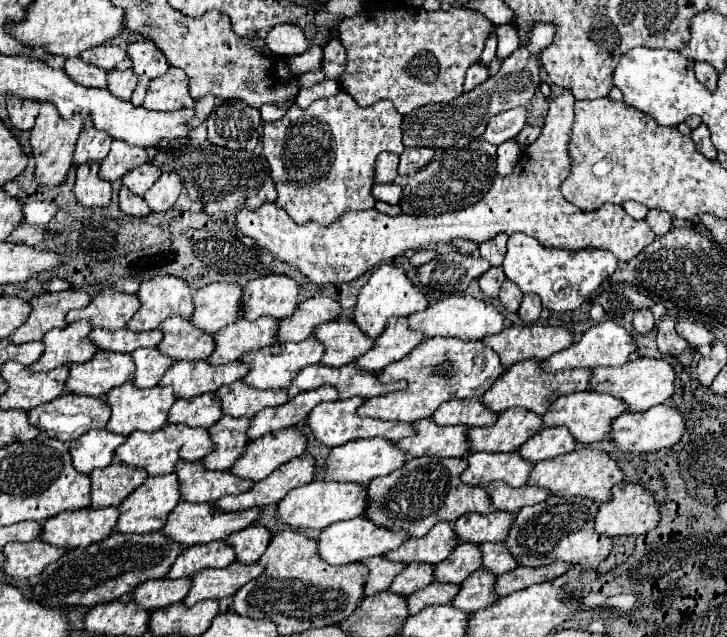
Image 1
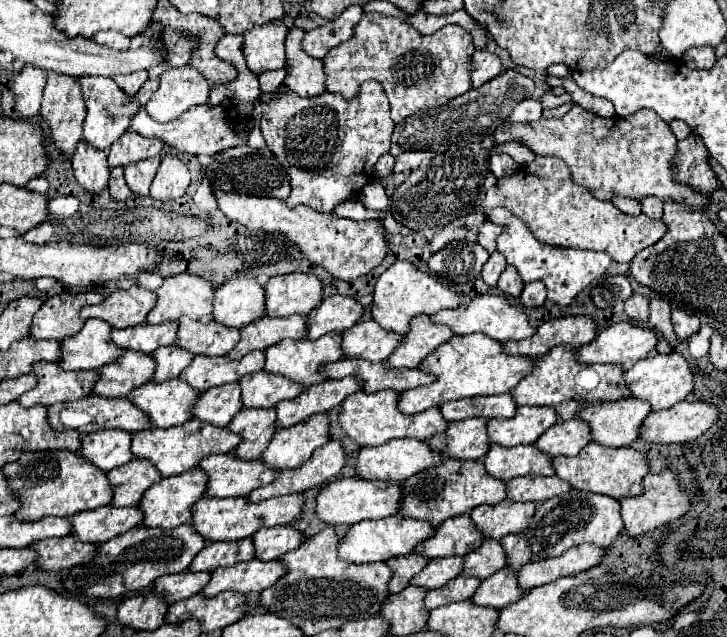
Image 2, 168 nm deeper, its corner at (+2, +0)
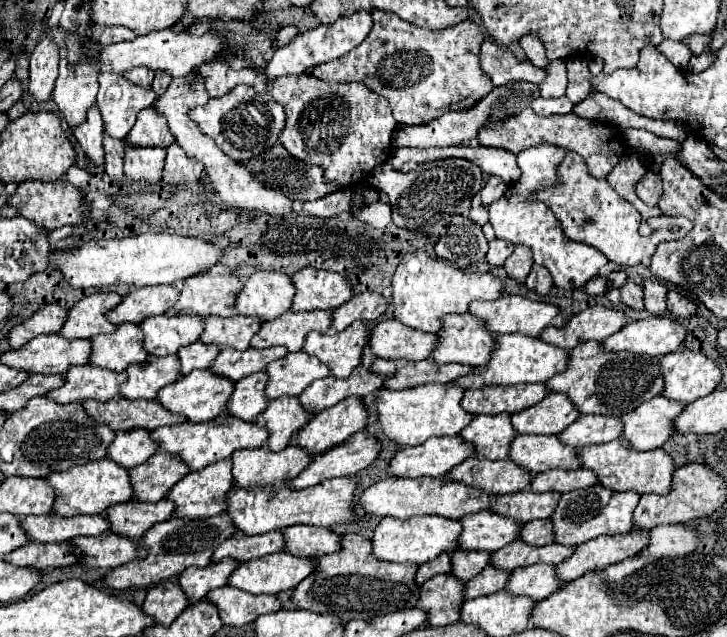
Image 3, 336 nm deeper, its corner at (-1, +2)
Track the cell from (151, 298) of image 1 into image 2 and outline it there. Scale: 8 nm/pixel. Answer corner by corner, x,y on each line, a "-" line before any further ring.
169,275
163,279
163,285
155,291
157,293
157,303
155,307
147,313
147,321
151,325
159,325
165,321
177,321
179,317
187,315
191,319
203,319
209,321
211,319
211,311
213,311
213,287
209,281
195,277
195,275

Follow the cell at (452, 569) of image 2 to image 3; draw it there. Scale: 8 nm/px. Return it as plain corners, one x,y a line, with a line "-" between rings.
458,549
452,555
452,565
454,565
452,575
466,583
466,581
474,579
490,563
490,557
492,555
488,551
466,551
466,549

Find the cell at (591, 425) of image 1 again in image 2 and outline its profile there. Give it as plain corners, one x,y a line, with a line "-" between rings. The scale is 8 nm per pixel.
627,397
619,401
579,403
577,417
591,427
591,437
599,445
625,447
637,439
639,423
651,413
647,403

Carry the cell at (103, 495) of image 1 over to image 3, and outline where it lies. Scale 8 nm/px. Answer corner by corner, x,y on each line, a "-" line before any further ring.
158,451
142,465
130,471
134,485
134,497
138,501
160,501
182,477
190,473
190,467
178,459
178,455

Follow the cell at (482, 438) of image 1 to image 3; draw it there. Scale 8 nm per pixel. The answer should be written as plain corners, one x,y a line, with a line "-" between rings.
550,393
540,403
512,415
512,425
518,433
558,435
580,417
574,403
564,393

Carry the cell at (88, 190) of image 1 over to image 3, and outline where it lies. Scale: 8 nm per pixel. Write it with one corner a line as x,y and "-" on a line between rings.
92,105
88,115
86,115
86,121
76,125
74,137
78,139
80,147
84,149
84,153
88,155
88,159
94,165
104,165
102,131
104,131
104,123
102,123
102,117
100,117
100,111
98,111
96,105

